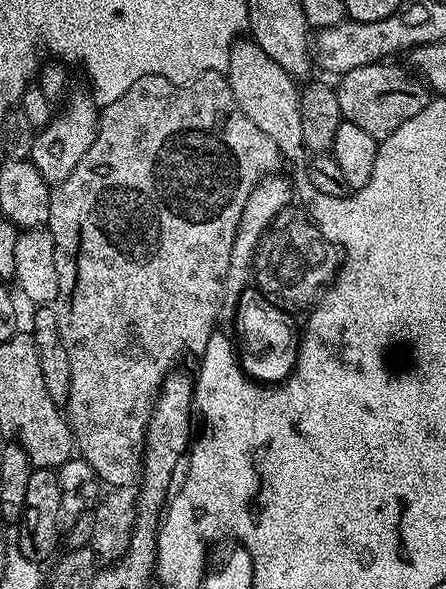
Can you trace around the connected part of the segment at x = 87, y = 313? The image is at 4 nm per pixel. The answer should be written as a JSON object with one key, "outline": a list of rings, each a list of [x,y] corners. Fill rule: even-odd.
{"outline":[[[213,70],[184,86],[178,86],[164,76],[140,76],[140,80],[136,80],[136,84],[132,84],[132,88],[128,88],[120,100],[101,107],[98,135],[92,148],[88,148],[88,152],[84,152],[84,160],[72,168],[72,176],[53,187],[48,229],[56,248],[56,309],[60,320],[60,340],[64,352],[68,352],[70,369],[70,391],[64,413],[70,423],[70,431],[74,433],[77,453],[107,487],[130,488],[139,481],[144,466],[146,425],[150,422],[158,389],[162,387],[167,374],[175,369],[174,361],[181,354],[200,356],[208,340],[215,334],[217,326],[214,325],[220,322],[222,296],[226,292],[224,280],[228,272],[228,256],[232,256],[232,240],[240,224],[240,212],[244,212],[244,204],[248,204],[252,188],[258,186],[263,175],[269,176],[279,169],[278,162],[280,155],[276,143],[237,106],[225,73]]]}

